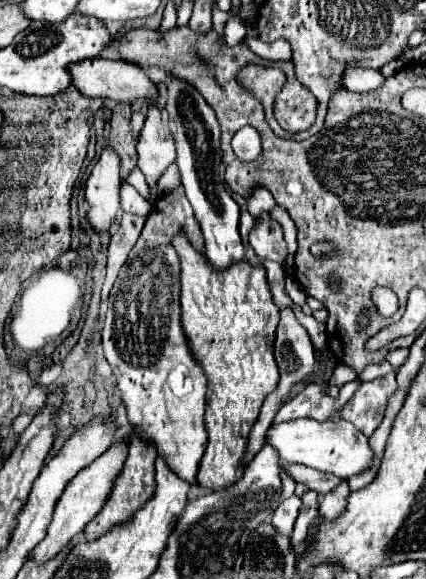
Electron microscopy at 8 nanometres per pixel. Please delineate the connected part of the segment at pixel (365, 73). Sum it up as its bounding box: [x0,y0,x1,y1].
[343,68,385,92]

